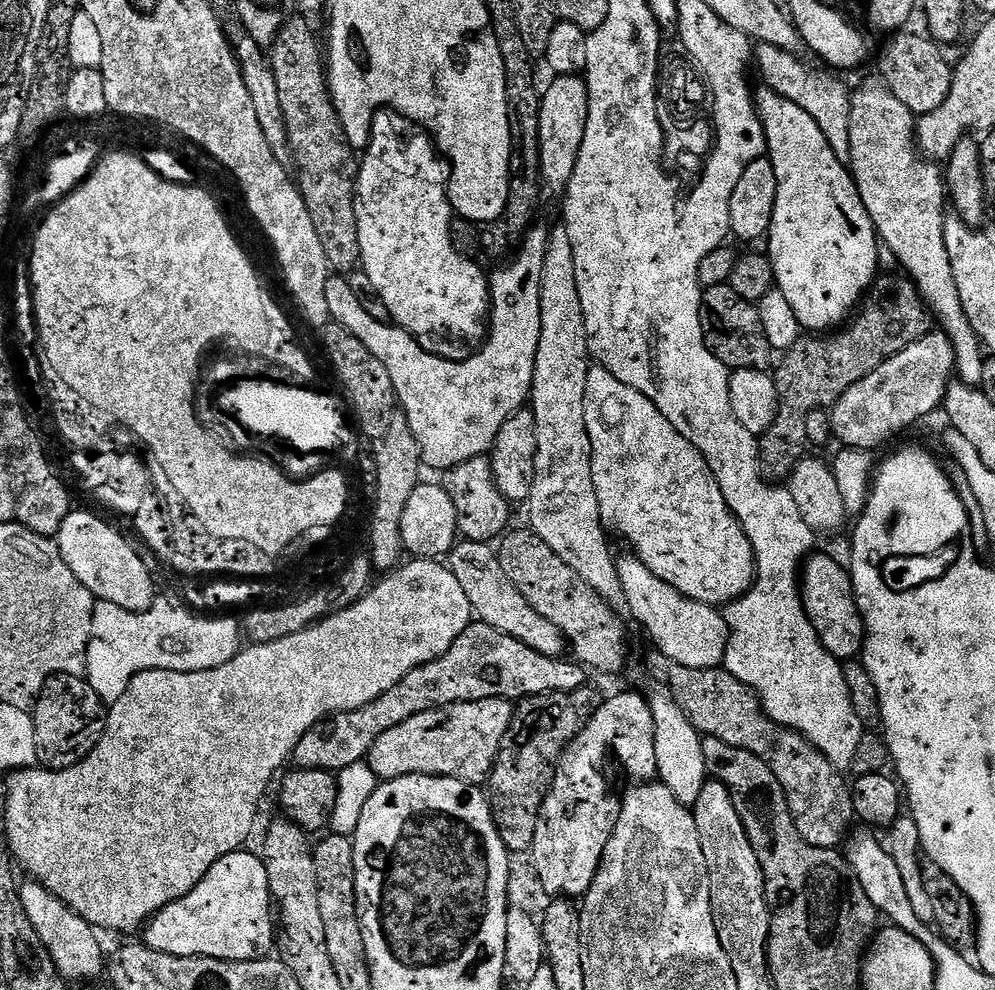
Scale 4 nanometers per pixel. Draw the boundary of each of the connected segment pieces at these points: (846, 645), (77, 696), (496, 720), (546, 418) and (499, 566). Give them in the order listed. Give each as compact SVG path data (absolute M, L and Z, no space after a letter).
M819 554L809 556L802 568L802 595L804 597L804 609L808 611L812 625L816 627L820 641L824 643L828 653L835 660L841 662L855 661L864 651L866 633L860 607L856 605L856 592L852 588L852 577L849 569L845 565L843 568L832 556L819 556Z
M52 676L44 687L44 692L34 705L34 719L36 721L36 741L40 743L40 751L47 767L70 768L79 760L85 760L98 746L104 737L106 723L106 704L99 694L91 688L84 676Z
M502 696L426 710L422 714L414 714L414 718L406 718L406 722L402 722L402 726L394 726L394 730L386 730L386 734L374 742L370 763L381 781L403 776L459 776L469 782L480 782L483 776L484 779L491 777L500 749L509 739L513 719L513 701Z
M560 230L557 236L555 233L549 239L546 266L542 276L542 338L538 344L538 358L530 397L530 407L536 413L536 481L532 484L532 495L528 497L526 507L532 511L531 531L557 552L571 557L575 561L574 567L580 577L589 580L613 608L620 610L626 604L624 590L616 569L617 557L612 556L608 536L600 525L602 505L594 482L590 430L586 428L586 382L590 367L588 348L590 352L588 326L584 321L583 304L580 301L576 277L576 258L567 231Z
M461 539L450 553L452 573L458 578L458 582L462 582L466 594L472 597L475 615L483 623L518 638L523 644L542 654L553 658L563 657L564 644L566 648L564 633L558 626L542 618L542 614L538 614L538 610L526 600L518 586L508 577L508 571L504 569L504 561L498 555L497 549L495 552L492 547L491 543L483 540Z

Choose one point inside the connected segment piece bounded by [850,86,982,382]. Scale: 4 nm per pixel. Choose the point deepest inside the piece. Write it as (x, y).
(905, 196)

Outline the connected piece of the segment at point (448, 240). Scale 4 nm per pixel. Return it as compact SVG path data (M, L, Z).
M381 110L376 113L375 118L372 119L372 134L369 137L367 149L359 161L356 178L356 217L358 218L360 264L362 269L364 268L365 274L368 275L369 282L376 287L376 292L380 295L380 300L384 303L385 310L392 315L389 316L391 323L406 329L406 331L411 332L417 338L436 335L461 336L464 340L472 340L475 336L481 335L480 337L483 337L485 335L484 323L487 325L490 320L490 276L487 271L484 273L476 265L477 261L475 259L462 255L456 249L456 244L452 241L454 213L452 211L452 202L448 198L449 183L449 161L442 155L437 141L433 139L429 129L423 123L417 122L413 117L395 110Z

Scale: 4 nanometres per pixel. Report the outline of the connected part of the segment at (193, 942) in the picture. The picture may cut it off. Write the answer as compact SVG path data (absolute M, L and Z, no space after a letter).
M249 850L231 852L226 858L214 862L210 870L181 900L167 904L142 929L142 943L148 948L175 956L199 956L202 960L258 960L269 955L272 939L277 939L274 923L274 901L268 877L268 865L259 855Z

